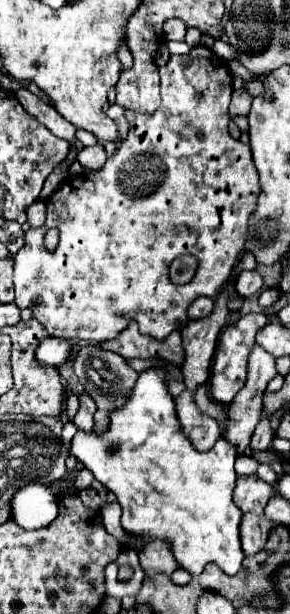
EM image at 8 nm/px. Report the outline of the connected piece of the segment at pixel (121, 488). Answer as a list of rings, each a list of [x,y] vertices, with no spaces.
[[[157,360],[155,366],[147,368],[139,374],[133,390],[125,396],[121,408],[109,412],[109,426],[103,432],[85,432],[77,430],[71,440],[71,454],[85,464],[95,478],[111,492],[115,492],[117,502],[123,508],[121,524],[127,532],[141,536],[145,542],[155,538],[163,538],[171,542],[173,554],[181,568],[189,570],[193,578],[203,572],[205,564],[215,562],[225,574],[237,574],[243,562],[241,550],[241,510],[233,502],[235,490],[235,460],[239,456],[237,446],[223,436],[215,442],[215,446],[207,452],[199,452],[193,448],[189,438],[179,426],[179,418],[175,412],[175,398],[167,388],[167,362]]]

